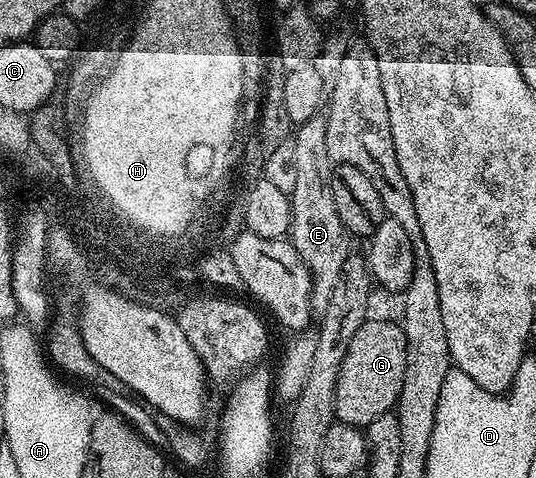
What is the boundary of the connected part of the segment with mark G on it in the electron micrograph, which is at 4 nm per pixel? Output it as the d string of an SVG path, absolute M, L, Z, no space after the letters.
M367 318L366 322L360 325L360 329L356 329L356 337L352 337L352 345L348 345L344 365L340 365L340 377L336 381L334 394L334 413L337 422L365 429L372 421L376 421L376 417L393 412L400 389L404 385L405 364L406 338L401 326L397 322L389 323L386 319Z

